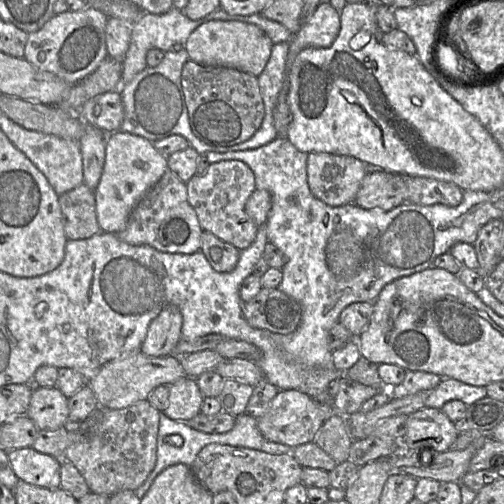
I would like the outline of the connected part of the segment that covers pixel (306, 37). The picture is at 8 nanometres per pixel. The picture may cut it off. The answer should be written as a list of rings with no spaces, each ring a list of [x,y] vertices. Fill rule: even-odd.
[[[321,2],[311,18],[289,41],[287,73],[296,56],[305,48],[328,48],[340,30],[340,14],[329,3]]]

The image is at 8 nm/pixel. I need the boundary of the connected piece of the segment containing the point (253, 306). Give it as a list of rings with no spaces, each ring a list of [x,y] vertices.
[[[262,287],[252,300],[243,303],[243,314],[252,327],[287,335],[299,327],[302,307],[279,287]]]

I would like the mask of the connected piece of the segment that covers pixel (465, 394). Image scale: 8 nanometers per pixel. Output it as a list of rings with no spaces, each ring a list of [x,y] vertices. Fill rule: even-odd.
[[[443,378],[429,391],[424,407],[441,409],[450,400],[460,400],[469,406],[486,396],[484,386],[473,386],[452,378]]]

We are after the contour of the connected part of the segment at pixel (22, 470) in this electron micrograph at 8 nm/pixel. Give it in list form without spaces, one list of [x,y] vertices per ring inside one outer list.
[[[32,447],[6,451],[12,470],[19,480],[42,488],[60,488],[62,460],[40,453]]]

